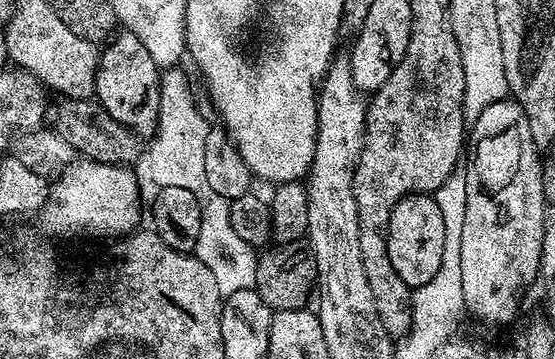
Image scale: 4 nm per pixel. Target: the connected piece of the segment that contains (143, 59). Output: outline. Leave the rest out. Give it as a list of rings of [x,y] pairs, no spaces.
[[[119,32],[99,52],[94,97],[102,109],[108,111],[112,119],[116,119],[116,123],[126,125],[139,138],[149,138],[157,129],[160,111],[160,67],[152,59],[152,55],[148,55],[144,43],[136,39],[136,35]]]

